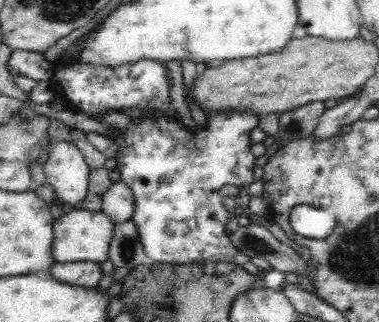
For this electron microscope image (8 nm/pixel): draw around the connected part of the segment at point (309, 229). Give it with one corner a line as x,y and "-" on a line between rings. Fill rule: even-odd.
301,204
293,207
289,222
292,229
302,237
321,241
333,232
335,216
329,208

